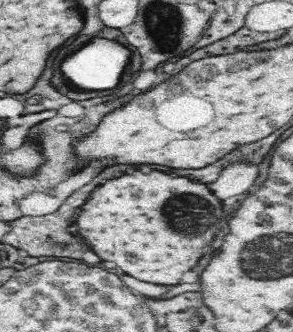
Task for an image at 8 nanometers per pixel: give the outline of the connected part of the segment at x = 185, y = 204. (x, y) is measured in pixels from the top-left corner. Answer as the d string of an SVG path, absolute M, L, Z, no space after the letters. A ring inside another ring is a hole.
M136 170L134 174L124 174L98 186L90 194L88 202L82 206L76 224L80 234L88 240L92 250L102 260L114 262L122 272L138 280L152 284L176 285L184 272L192 270L198 264L198 258L202 258L202 254L210 254L210 250L218 250L218 246L222 246L222 238L226 238L228 232L225 217L222 202L212 194L206 184L192 182L186 176L172 178L170 174L158 170L152 170L150 174Z

